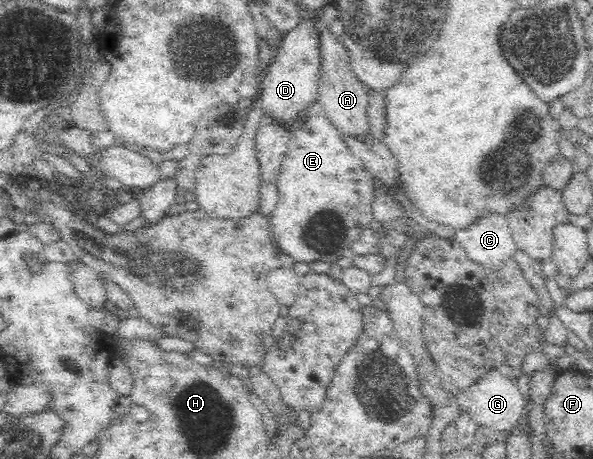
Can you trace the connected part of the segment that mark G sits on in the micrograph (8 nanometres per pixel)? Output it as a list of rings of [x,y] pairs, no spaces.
[[[502,372],[489,373],[476,385],[472,385],[467,399],[474,401],[474,403],[470,403],[470,411],[472,411],[472,417],[478,417],[476,421],[480,427],[488,427],[488,429],[492,427],[496,431],[506,431],[506,429],[514,431],[526,419],[526,404],[529,398],[518,390],[516,383],[508,381],[506,376],[502,377]]]

